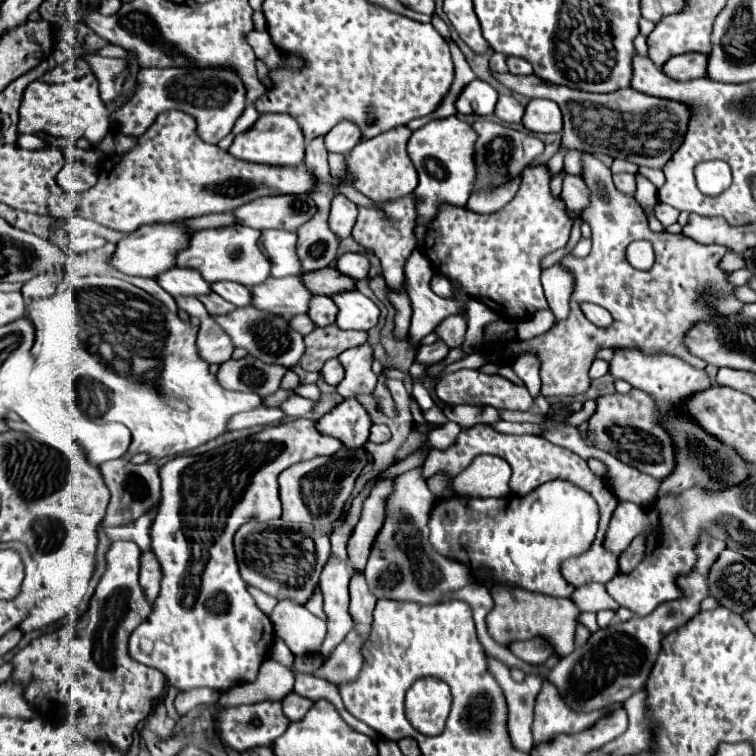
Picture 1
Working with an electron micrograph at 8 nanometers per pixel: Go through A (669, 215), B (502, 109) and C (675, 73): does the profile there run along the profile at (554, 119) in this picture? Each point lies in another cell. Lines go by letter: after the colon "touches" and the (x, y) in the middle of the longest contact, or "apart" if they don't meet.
A: apart
B: touches (523, 111)
C: apart

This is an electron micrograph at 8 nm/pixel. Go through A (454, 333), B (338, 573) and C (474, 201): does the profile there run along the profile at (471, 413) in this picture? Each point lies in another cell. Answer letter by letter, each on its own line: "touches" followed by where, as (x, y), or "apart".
A: apart
B: apart
C: apart

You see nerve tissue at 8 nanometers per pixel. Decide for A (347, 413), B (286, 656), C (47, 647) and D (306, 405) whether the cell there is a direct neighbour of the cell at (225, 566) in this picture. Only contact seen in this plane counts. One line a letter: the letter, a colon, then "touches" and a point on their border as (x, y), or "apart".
A: touches (327, 435)
B: touches (272, 646)
C: touches (133, 656)
D: touches (296, 418)

